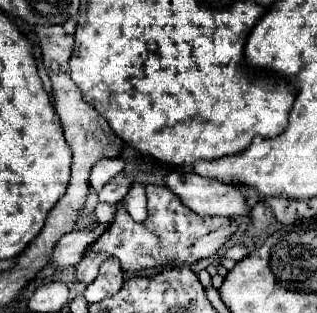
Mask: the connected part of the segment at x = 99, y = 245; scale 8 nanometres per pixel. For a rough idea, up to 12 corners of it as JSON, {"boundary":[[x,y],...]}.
{"boundary":[[145,185],[147,219],[123,203],[75,265],[89,285],[115,255],[125,273],[217,255],[237,231]]}

